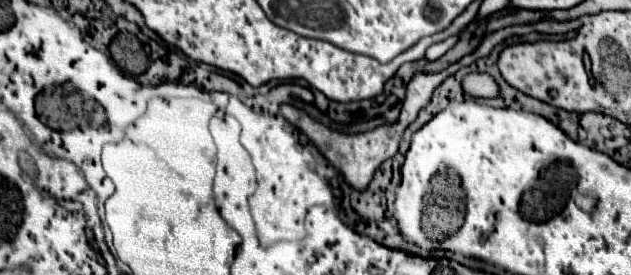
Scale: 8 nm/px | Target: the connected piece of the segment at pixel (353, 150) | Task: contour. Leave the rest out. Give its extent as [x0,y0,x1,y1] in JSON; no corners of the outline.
[280,105,398,191]

